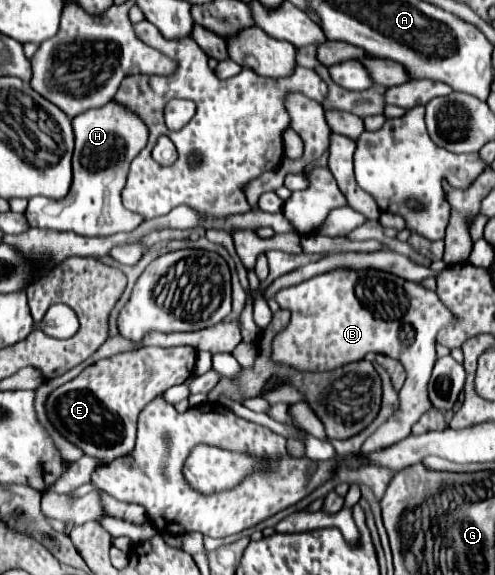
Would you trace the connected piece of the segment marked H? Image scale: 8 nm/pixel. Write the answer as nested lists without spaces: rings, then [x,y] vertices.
[[[111,101],[109,105],[89,109],[73,119],[75,153],[73,153],[73,185],[67,197],[51,201],[45,197],[29,199],[25,217],[31,227],[73,231],[87,237],[103,237],[119,231],[137,229],[143,219],[121,205],[121,191],[127,181],[133,157],[145,147],[149,129],[145,121],[125,105]]]

